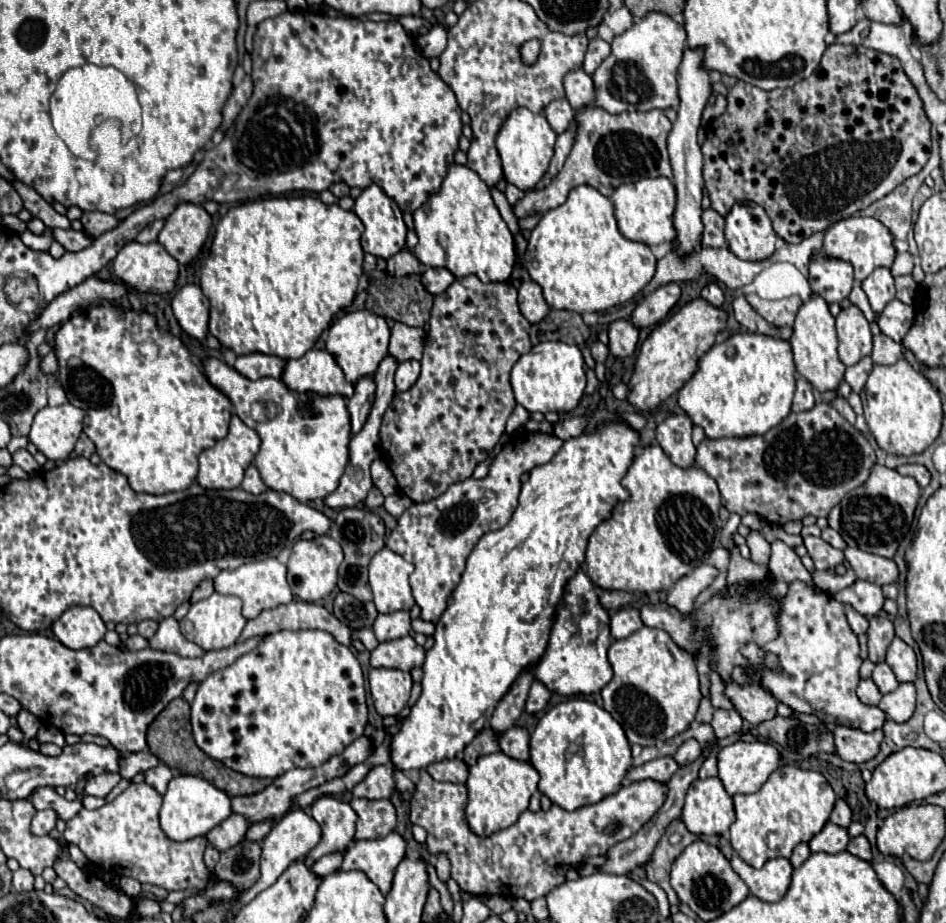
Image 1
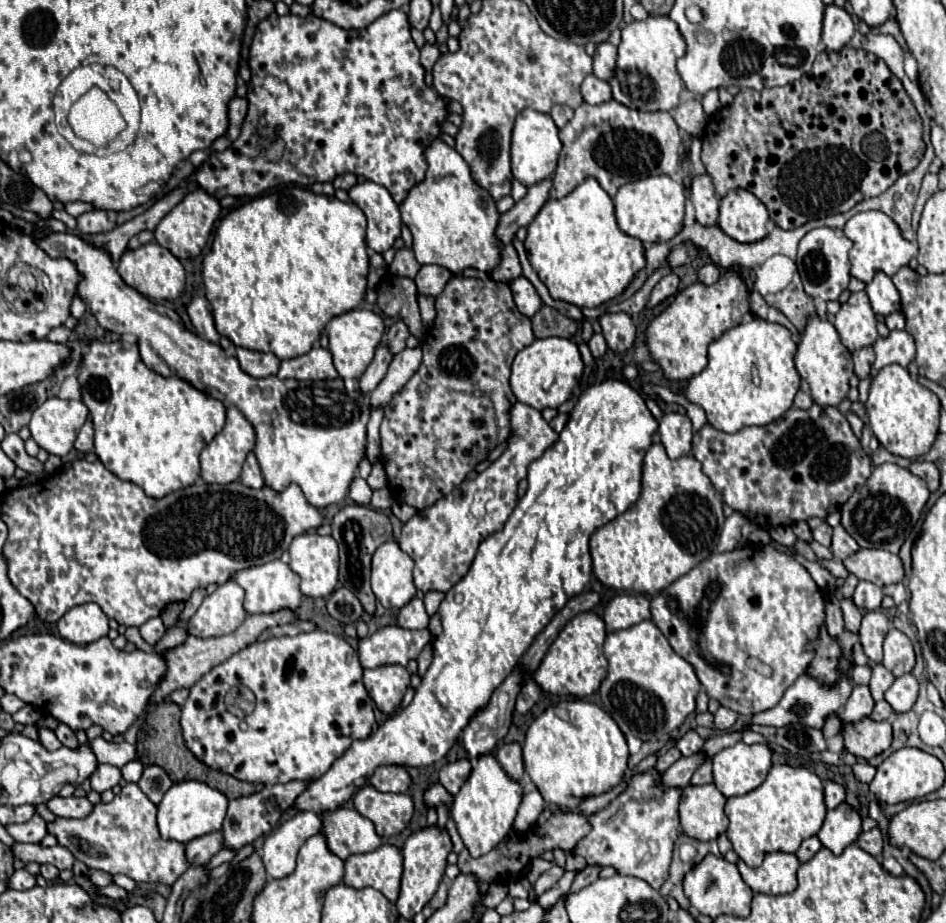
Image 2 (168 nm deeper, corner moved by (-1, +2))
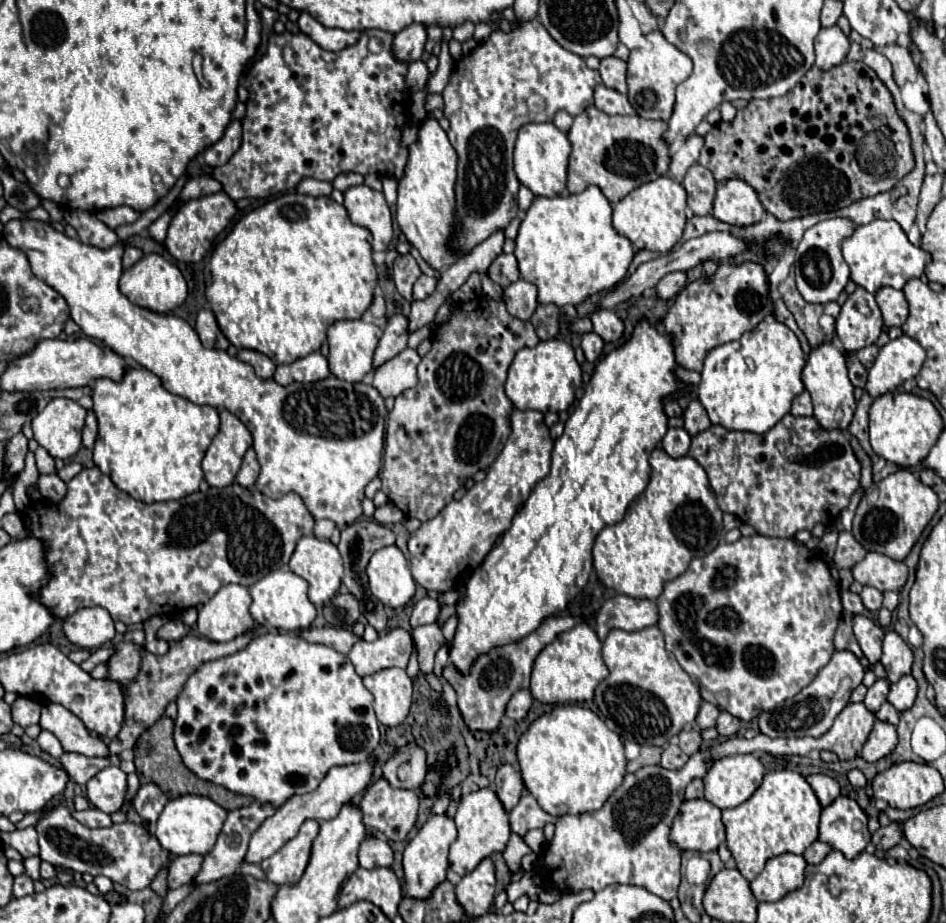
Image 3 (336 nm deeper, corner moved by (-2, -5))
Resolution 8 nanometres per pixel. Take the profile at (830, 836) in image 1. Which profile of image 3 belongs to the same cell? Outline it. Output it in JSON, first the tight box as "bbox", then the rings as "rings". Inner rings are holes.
{"bbox":[819,798,871,858],"rings":[[[835,798],[835,802],[825,806],[821,812],[819,840],[829,844],[833,850],[843,852],[847,858],[859,856],[871,842],[867,814],[853,798]]]}

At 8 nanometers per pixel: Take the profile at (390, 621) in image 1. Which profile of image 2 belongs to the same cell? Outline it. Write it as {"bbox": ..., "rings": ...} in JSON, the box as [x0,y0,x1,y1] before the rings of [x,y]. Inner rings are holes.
{"bbox":[396,597,428,629],"rings":[[[414,597],[410,603],[406,603],[398,615],[396,615],[396,625],[398,627],[406,627],[406,629],[422,629],[422,627],[428,627],[428,615],[426,615],[426,609],[424,609],[424,603],[422,599]]]}

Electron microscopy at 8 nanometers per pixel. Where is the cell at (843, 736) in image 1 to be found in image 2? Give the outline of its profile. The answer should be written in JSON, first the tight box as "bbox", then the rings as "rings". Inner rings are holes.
{"bbox":[842,719,892,759],"rings":[[[862,719],[858,723],[846,723],[842,729],[844,749],[856,757],[870,759],[886,751],[892,741],[892,727],[888,721]]]}

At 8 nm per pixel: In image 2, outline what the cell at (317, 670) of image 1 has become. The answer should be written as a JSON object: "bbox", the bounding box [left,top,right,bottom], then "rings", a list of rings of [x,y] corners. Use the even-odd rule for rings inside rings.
{"bbox":[180,629,374,785],"rings":[[[314,629],[294,637],[274,637],[264,643],[252,643],[214,667],[190,687],[190,697],[182,705],[180,725],[188,749],[208,767],[242,781],[274,785],[294,779],[310,781],[324,775],[330,765],[348,751],[352,741],[370,735],[374,711],[362,683],[362,665],[356,651],[342,637]],[[240,683],[256,695],[256,709],[244,719],[228,713],[224,705],[228,689]]]}

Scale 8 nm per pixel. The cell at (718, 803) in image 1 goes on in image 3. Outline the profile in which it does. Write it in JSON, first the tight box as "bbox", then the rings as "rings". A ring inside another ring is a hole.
{"bbox":[669,798,725,850],"rings":[[[705,798],[683,802],[671,826],[669,838],[671,844],[675,844],[679,850],[717,850],[717,846],[725,842],[721,810],[707,802]]]}

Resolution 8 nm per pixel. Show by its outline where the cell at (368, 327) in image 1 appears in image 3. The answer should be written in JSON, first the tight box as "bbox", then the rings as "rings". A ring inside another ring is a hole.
{"bbox":[327,320,383,382],"rings":[[[339,320],[329,326],[327,342],[329,342],[329,370],[333,376],[345,382],[361,382],[363,376],[373,368],[373,352],[381,338],[383,330],[375,324],[363,320]]]}

